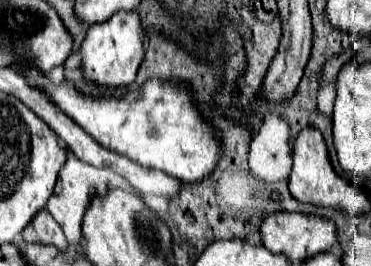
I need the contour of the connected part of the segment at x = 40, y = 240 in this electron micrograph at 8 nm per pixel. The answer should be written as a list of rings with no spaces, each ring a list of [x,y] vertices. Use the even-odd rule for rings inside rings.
[[[40,210],[24,228],[26,244],[52,244],[56,248],[66,248],[68,242],[64,232],[56,224],[56,220],[48,214],[48,210]]]

